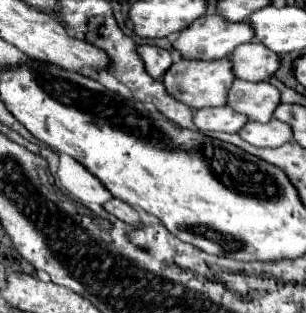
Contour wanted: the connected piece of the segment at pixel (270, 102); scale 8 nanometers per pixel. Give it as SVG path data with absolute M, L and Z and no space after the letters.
M235 80L229 96L227 96L227 104L239 112L245 114L249 118L249 122L269 122L273 118L275 108L279 106L281 96L275 90L275 86L271 86L269 82L245 82L245 80Z

